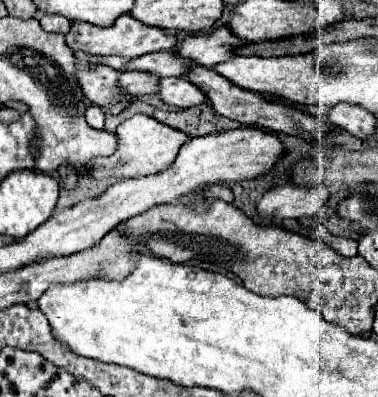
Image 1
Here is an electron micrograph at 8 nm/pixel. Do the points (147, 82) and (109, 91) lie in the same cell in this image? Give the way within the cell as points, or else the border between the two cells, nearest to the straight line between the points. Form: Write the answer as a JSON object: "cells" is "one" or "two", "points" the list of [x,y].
{"cells":"two","points":[[121,72],[121,77],[118,82],[119,86],[121,87],[121,90],[125,92],[126,95],[134,96],[136,99]]}

